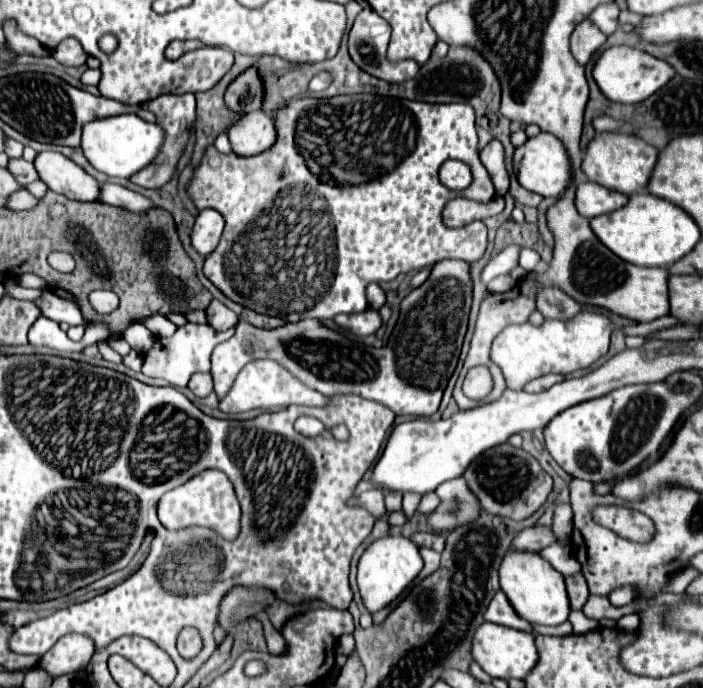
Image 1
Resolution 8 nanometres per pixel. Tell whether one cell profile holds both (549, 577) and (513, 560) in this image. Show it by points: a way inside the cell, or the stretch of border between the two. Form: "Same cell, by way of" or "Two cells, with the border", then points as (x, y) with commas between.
Same cell, by way of (534, 584)

